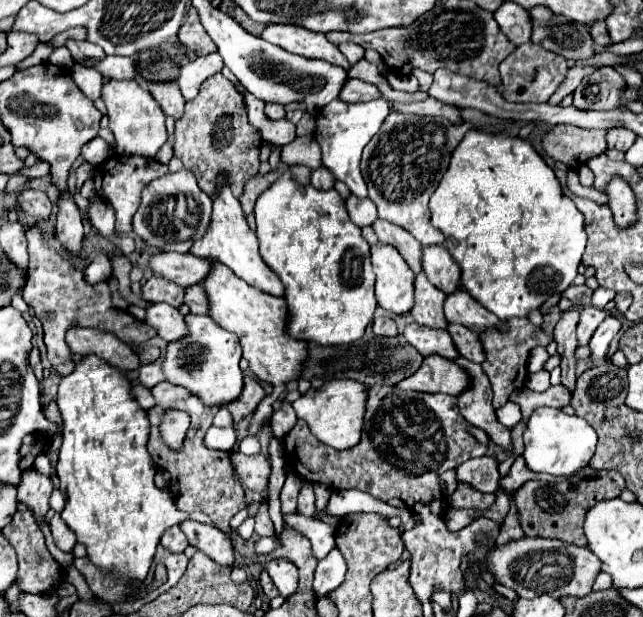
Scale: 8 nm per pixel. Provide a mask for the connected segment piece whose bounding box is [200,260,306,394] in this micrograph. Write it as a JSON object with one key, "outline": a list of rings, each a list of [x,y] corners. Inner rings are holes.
{"outline":[[[210,260],[210,272],[204,282],[200,282],[200,286],[204,288],[208,298],[208,316],[224,330],[232,330],[234,334],[238,334],[244,358],[250,362],[250,370],[260,380],[272,382],[276,388],[274,392],[280,394],[284,390],[284,384],[298,376],[306,358],[306,342],[288,338],[284,334],[288,318],[286,302],[278,296],[260,292],[216,260]]]}

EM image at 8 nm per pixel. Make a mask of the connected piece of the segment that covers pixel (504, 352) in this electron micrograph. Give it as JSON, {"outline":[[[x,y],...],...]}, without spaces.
{"outline":[[[512,318],[502,334],[498,326],[492,326],[484,332],[480,332],[480,342],[484,346],[484,362],[482,368],[488,374],[490,370],[490,384],[494,390],[494,408],[500,408],[508,402],[510,394],[518,388],[524,388],[526,384],[526,360],[532,348],[536,346],[548,346],[552,342],[552,336],[546,334],[542,328],[536,328],[530,324],[528,318]]]}

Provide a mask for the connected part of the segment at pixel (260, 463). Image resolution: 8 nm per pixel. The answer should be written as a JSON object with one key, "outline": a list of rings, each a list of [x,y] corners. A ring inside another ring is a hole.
{"outline":[[[230,450],[226,454],[228,454],[228,460],[230,460],[234,472],[238,474],[240,482],[246,488],[260,492],[264,498],[268,498],[266,486],[268,486],[268,476],[270,476],[270,464],[268,464],[266,456],[264,454],[246,456],[238,450]]]}

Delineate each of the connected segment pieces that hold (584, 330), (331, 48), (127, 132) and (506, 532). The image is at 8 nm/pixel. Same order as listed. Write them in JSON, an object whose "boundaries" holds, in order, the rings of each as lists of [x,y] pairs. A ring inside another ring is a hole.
{"boundaries":[[[[584,306],[580,312],[578,322],[578,346],[586,346],[594,334],[594,330],[600,326],[600,322],[606,318],[606,310],[600,310],[596,306]]],[[[268,24],[260,36],[266,42],[284,48],[286,52],[302,54],[306,58],[320,58],[330,64],[342,66],[346,70],[350,68],[350,64],[342,56],[342,52],[334,44],[328,42],[326,34],[304,30],[304,28],[292,26],[292,24]]],[[[110,80],[102,88],[102,100],[108,110],[110,118],[110,130],[116,138],[116,152],[126,156],[142,156],[142,158],[154,158],[156,152],[166,144],[168,130],[164,124],[164,112],[160,110],[160,104],[152,98],[148,90],[142,88],[136,80],[132,82],[118,82]]],[[[512,506],[510,512],[508,512],[508,516],[506,516],[506,520],[504,520],[504,526],[500,528],[500,536],[496,538],[496,546],[508,544],[510,540],[518,540],[518,538],[522,538],[522,536],[524,536],[524,532],[522,532],[522,528],[520,528],[520,524],[518,524],[516,508]]]]}

